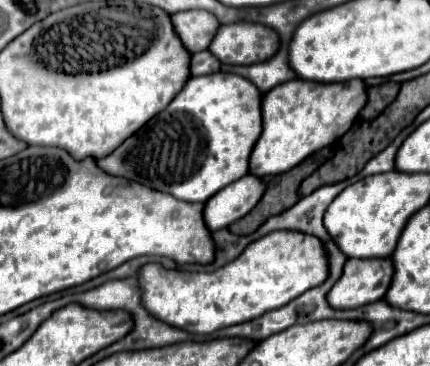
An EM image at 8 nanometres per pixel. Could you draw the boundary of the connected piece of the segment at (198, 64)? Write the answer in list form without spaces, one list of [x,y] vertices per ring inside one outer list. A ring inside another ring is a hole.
[[[200,51],[192,55],[192,75],[208,75],[220,71],[220,61],[210,51]]]

